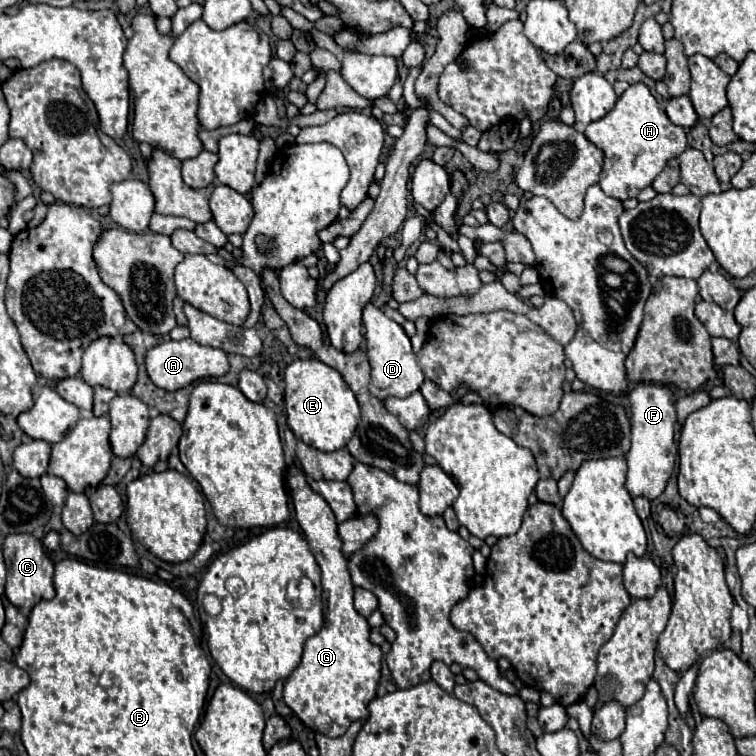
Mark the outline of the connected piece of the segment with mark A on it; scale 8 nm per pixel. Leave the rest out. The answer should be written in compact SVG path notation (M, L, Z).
M170 339L170 341L164 341L156 347L152 347L146 353L148 377L152 379L152 383L156 383L156 387L164 387L166 391L178 391L178 389L182 389L198 379L222 377L228 373L228 369L230 369L228 355L222 349L200 345L194 339L182 339L182 341Z

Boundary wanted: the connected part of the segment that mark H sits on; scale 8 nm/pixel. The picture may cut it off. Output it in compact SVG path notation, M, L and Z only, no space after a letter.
M644 83L630 85L618 97L616 107L606 117L590 123L584 135L604 151L604 167L598 185L608 197L620 201L636 197L644 187L650 187L666 163L678 157L688 145L686 131L668 119L666 111Z

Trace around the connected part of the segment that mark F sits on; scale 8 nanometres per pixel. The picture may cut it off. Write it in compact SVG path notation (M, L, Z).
M636 383L636 387L628 393L630 409L632 409L632 445L626 453L628 463L628 477L626 487L632 497L648 495L648 499L656 499L664 487L668 477L674 471L674 461L678 447L674 443L674 423L676 423L676 409L672 401L672 389L660 383Z

